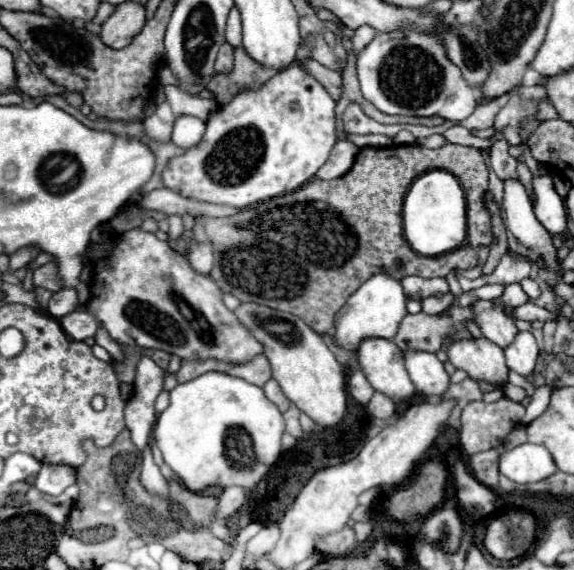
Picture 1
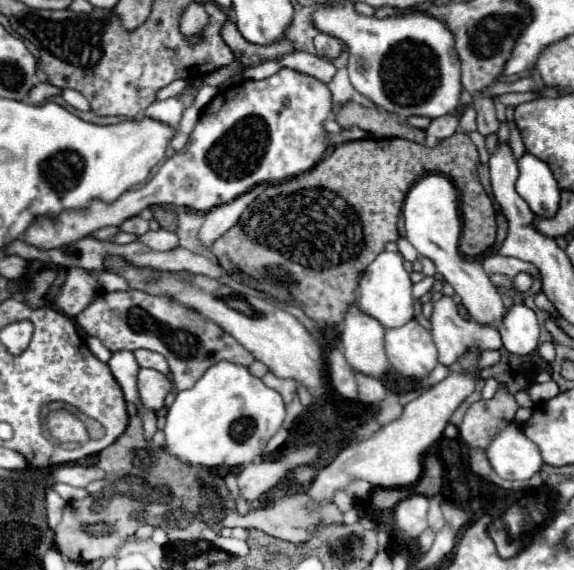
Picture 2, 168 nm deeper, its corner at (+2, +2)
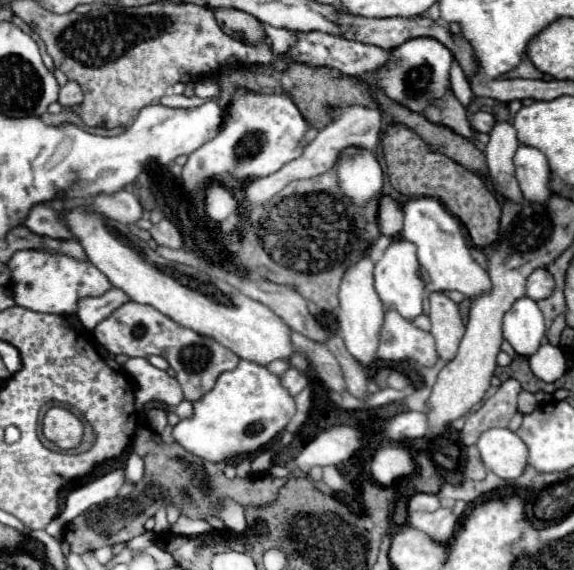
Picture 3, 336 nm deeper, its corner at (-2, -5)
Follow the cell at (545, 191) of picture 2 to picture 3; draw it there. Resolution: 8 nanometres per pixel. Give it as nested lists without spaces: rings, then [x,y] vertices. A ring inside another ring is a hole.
[[[519,146],[515,154],[515,176],[527,202],[545,204],[553,196],[551,170],[547,168],[547,158],[537,148]]]

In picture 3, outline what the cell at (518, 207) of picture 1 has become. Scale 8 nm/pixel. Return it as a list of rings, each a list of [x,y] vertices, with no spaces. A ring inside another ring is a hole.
[[[497,122],[489,134],[489,144],[485,150],[491,182],[501,196],[511,202],[523,204],[523,194],[519,182],[515,180],[515,148],[519,148],[515,128],[509,122]]]

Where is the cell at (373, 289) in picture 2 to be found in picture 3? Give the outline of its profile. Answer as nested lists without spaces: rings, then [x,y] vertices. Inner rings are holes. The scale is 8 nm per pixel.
[[[403,238],[393,240],[391,246],[385,250],[381,260],[375,264],[373,276],[375,276],[375,290],[387,308],[395,308],[405,320],[413,320],[421,314],[421,302],[423,302],[423,286],[425,282],[419,276],[419,262],[415,256],[415,246]]]

